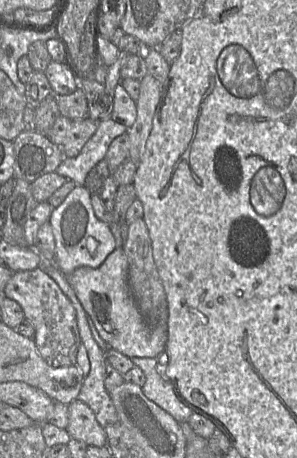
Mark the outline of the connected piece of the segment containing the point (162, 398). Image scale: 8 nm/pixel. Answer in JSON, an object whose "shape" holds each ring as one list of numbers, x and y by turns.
{"shape":[[133,357,130,359,145,375,146,380,141,387,143,394,169,413,178,423,187,422,194,412,178,398,170,381,163,380,158,374,157,357]]}

